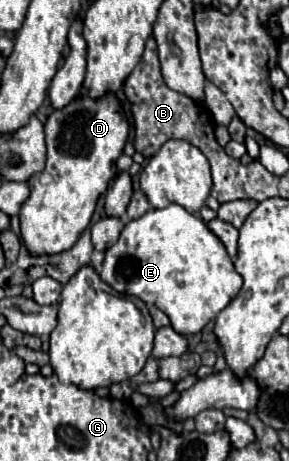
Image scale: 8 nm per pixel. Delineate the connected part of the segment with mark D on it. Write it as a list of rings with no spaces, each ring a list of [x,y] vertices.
[[[107,92],[101,98],[91,98],[87,94],[77,94],[67,106],[61,110],[53,110],[51,116],[45,122],[45,140],[47,140],[47,162],[45,168],[29,178],[31,194],[21,206],[19,218],[21,218],[21,238],[29,252],[35,256],[41,254],[57,254],[63,250],[69,250],[81,232],[91,222],[95,204],[99,196],[107,190],[109,182],[117,174],[117,158],[123,154],[125,142],[129,136],[129,120],[123,114],[121,100]]]

